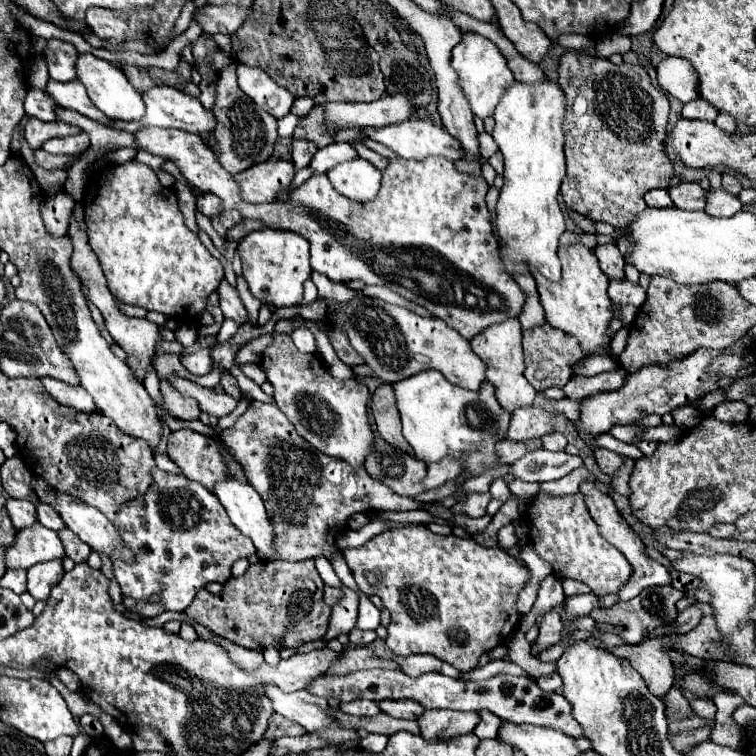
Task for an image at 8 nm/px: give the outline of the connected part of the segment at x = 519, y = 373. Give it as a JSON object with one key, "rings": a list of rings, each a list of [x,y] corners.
{"rings":[[[508,318],[500,324],[484,328],[470,340],[470,348],[476,356],[486,362],[486,378],[496,386],[496,398],[502,406],[514,412],[518,406],[528,406],[534,402],[536,390],[524,378],[524,360],[522,360],[522,328],[518,318]]]}

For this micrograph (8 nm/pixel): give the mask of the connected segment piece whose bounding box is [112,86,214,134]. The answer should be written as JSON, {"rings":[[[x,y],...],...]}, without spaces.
{"rings":[[[154,86],[148,88],[144,92],[144,102],[146,102],[146,118],[138,122],[125,122],[122,120],[114,120],[112,128],[136,133],[142,127],[156,126],[161,128],[178,128],[178,130],[186,130],[192,134],[204,134],[206,130],[214,128],[214,114],[210,110],[206,110],[194,96],[188,96],[176,88],[170,86]]]}

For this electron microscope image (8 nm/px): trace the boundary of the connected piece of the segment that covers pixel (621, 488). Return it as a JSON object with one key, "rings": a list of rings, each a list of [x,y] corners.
{"rings":[[[626,458],[626,464],[622,466],[622,470],[612,478],[612,486],[618,494],[624,494],[628,496],[630,494],[630,488],[628,488],[628,478],[630,478],[630,472],[632,472],[632,466],[634,466],[634,460]]]}

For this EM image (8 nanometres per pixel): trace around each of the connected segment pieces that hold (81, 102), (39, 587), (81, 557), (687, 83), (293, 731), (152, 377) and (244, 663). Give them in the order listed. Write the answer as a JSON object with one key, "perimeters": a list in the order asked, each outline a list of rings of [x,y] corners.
{"perimeters":[[[[50,80],[48,86],[46,86],[46,92],[54,98],[54,102],[62,108],[70,108],[70,110],[78,110],[80,114],[96,120],[96,122],[102,122],[106,126],[110,126],[110,120],[104,118],[104,114],[90,102],[88,94],[86,94],[86,88],[82,86],[80,80],[76,82],[54,82]]],[[[50,560],[42,564],[34,564],[28,570],[28,592],[36,600],[46,600],[50,590],[58,584],[58,580],[64,576],[62,560]]],[[[68,530],[66,532],[58,532],[60,540],[62,540],[62,546],[66,550],[66,556],[70,556],[74,562],[84,562],[88,558],[88,554],[92,549],[84,542],[80,542],[76,538],[76,534],[70,534]]],[[[664,58],[658,66],[658,84],[664,92],[678,98],[680,102],[690,102],[698,98],[698,74],[684,58]]],[[[274,714],[272,718],[270,718],[270,726],[268,726],[268,730],[266,730],[266,734],[264,734],[264,738],[280,738],[280,736],[300,736],[300,734],[304,734],[304,730],[302,730],[302,726],[298,726],[296,722],[290,722],[288,718],[284,718],[282,714]]],[[[154,368],[148,369],[143,385],[153,401],[163,408],[164,413],[171,415],[163,406],[164,401],[160,392],[160,380]]],[[[216,640],[220,646],[224,646],[230,654],[230,658],[234,658],[234,662],[238,662],[244,670],[252,670],[254,666],[262,664],[262,650],[250,650],[250,648],[242,648],[238,644],[232,644],[228,640]]]]}

